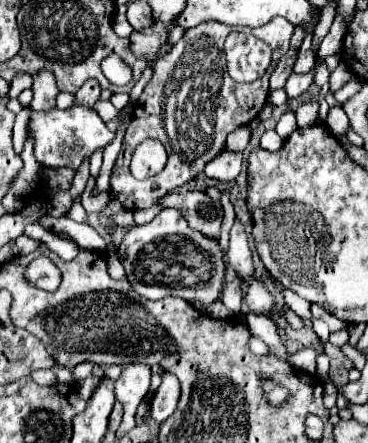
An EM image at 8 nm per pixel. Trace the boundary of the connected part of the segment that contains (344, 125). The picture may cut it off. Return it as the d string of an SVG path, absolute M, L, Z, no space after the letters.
M336 105L330 108L324 124L334 136L339 136L346 135L350 121L343 107Z

